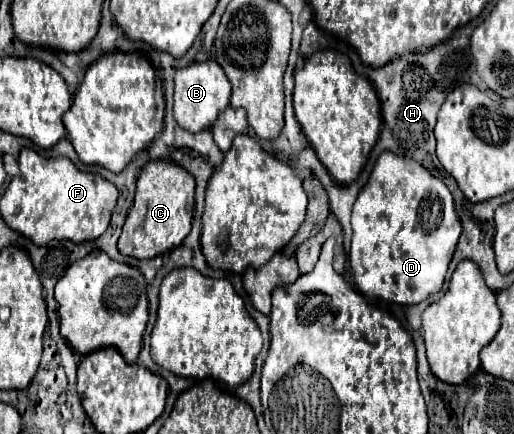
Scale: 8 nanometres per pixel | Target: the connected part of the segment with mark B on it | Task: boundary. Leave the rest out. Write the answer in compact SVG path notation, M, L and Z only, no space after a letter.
M216 60L206 62L194 62L188 68L182 68L176 72L176 92L174 92L174 116L176 122L188 130L188 132L200 132L208 130L220 112L224 112L230 104L232 86L226 78L222 66Z

